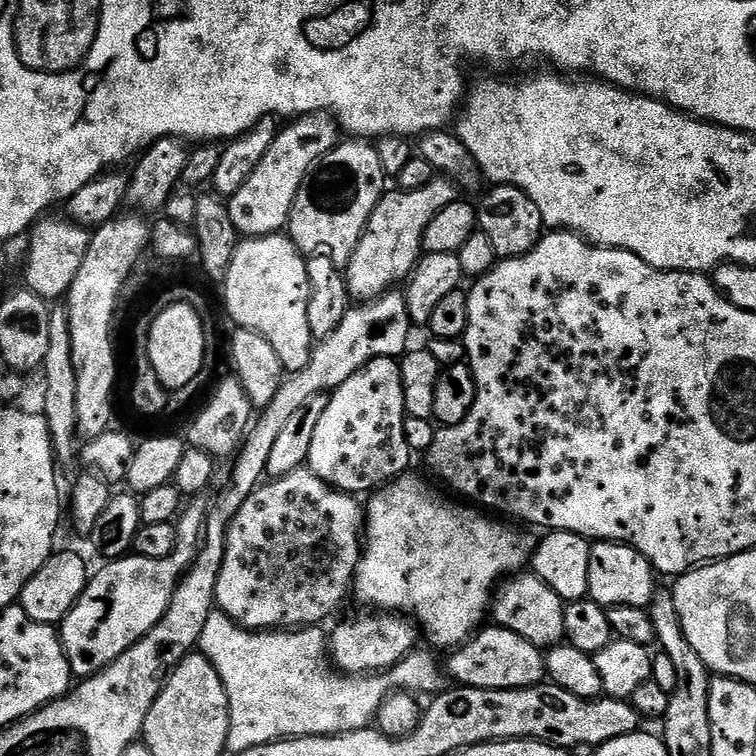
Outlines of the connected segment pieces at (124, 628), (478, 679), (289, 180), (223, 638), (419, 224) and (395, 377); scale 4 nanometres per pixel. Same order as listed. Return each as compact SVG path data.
M196 498L181 511L176 526L176 545L166 558L147 560L135 554L123 556L121 560L109 560L100 573L89 579L84 593L66 614L59 625L60 641L72 667L73 677L87 678L98 674L110 662L114 662L130 646L142 637L166 614L172 595L188 567L196 561L204 538L204 523L208 520L209 505Z
M484 626L467 644L455 649L446 660L446 672L457 685L465 688L533 688L546 680L546 656L526 638L514 634L509 628Z
M311 112L308 116L298 116L291 121L289 128L281 127L276 133L266 158L238 194L227 197L226 203L230 222L234 222L241 237L275 236L287 229L290 210L306 174L311 168L336 145L341 143L342 129L331 115L322 112Z
M214 610L210 614L210 618L206 618L206 627L202 629L200 635L200 643L198 645L199 655L205 656L212 663L214 670L218 670L218 678L222 678L222 686L226 690L226 698L228 699L228 713L230 714L230 726L228 727L228 747L229 753L236 752L242 754L246 750L250 750L254 746L262 746L263 744L273 744L276 740L287 740L297 736L338 736L342 732L353 732L359 728L369 727L375 721L378 710L382 706L382 702L386 697L391 696L394 690L402 692L410 692L413 694L421 694L420 692L428 692L427 694L439 694L445 691L446 672L440 664L431 656L433 653L420 652L421 650L413 650L408 653L406 658L402 658L393 668L389 668L387 672L379 674L345 674L337 670L330 663L330 640L323 632L325 629L320 626L309 626L307 628L298 628L295 630L253 630L250 628L242 628L239 624L219 610Z
M434 178L426 186L409 192L385 191L374 214L370 214L370 222L346 265L349 297L360 302L375 300L395 289L399 280L407 281L422 255L426 226L430 226L436 213L446 210L446 206L457 198L457 185L447 178Z
M387 356L374 358L362 370L350 374L342 386L338 386L328 396L326 410L322 410L322 419L314 429L311 439L310 452L306 466L322 482L331 488L349 494L371 493L373 490L383 489L385 484L391 484L397 476L405 475L409 471L408 463L414 460L414 453L406 442L404 433L404 387L400 373L400 360Z

